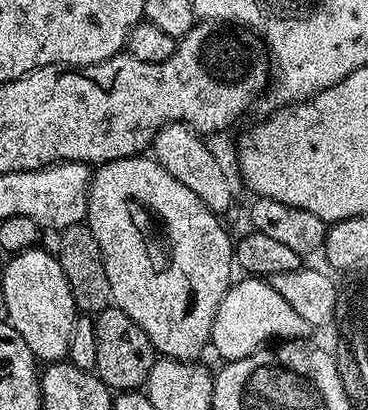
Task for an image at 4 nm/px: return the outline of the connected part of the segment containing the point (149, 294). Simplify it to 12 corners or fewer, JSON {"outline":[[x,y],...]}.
{"outline":[[151,156],[107,161],[86,224],[112,305],[195,362],[232,277],[217,214]]}

